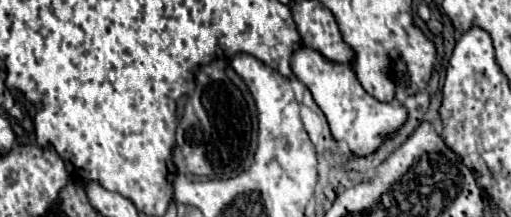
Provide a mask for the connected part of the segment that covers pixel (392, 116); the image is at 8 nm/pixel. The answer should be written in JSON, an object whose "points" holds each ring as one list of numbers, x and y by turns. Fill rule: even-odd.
{"points":[[301,47,291,61,291,69,299,81,303,81,313,93,315,103,325,113,331,133,337,141,345,141,355,155,373,153,393,131,397,131,407,121,407,109,393,99,391,103,381,103,371,97,357,81,351,65,331,63,323,59,317,51]]}

